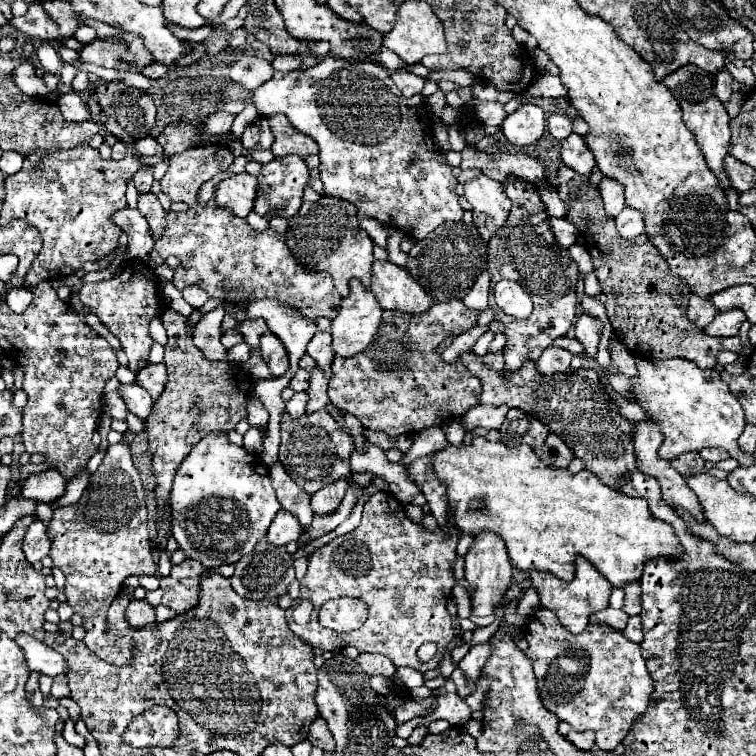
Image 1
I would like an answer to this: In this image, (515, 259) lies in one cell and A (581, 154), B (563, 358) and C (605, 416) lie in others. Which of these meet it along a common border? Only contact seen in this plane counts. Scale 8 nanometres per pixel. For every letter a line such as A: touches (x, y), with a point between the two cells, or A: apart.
A: apart
B: touches (542, 351)
C: touches (519, 368)

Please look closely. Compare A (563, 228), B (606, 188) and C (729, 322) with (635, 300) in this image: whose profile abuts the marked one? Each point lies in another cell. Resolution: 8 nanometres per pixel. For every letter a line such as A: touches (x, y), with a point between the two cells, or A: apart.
A: touches (573, 225)
B: touches (603, 204)
C: touches (718, 336)

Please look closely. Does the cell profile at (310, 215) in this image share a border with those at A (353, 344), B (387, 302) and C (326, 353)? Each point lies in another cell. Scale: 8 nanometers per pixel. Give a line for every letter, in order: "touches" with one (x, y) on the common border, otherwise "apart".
A: touches (349, 286)
B: touches (370, 273)
C: apart

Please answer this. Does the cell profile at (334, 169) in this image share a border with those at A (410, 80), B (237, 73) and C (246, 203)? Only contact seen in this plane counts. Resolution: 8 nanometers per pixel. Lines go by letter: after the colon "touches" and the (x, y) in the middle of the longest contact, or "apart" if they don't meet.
A: touches (398, 88)
B: touches (253, 88)
C: apart

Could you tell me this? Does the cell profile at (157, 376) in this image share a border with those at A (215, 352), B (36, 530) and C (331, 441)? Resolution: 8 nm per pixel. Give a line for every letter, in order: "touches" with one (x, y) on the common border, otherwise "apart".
A: apart
B: apart
C: apart

